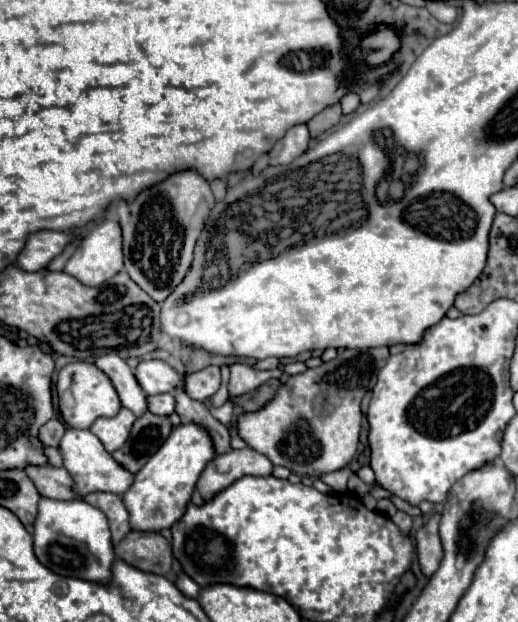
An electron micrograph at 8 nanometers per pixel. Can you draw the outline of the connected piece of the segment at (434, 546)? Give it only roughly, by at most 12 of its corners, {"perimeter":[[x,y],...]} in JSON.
{"perimeter":[[440,515],[416,533],[418,561],[426,579],[442,559]]}

